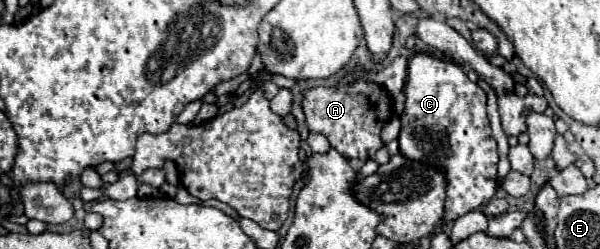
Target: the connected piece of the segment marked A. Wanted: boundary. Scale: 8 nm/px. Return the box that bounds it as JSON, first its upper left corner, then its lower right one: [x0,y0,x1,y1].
[301,65,393,161]

